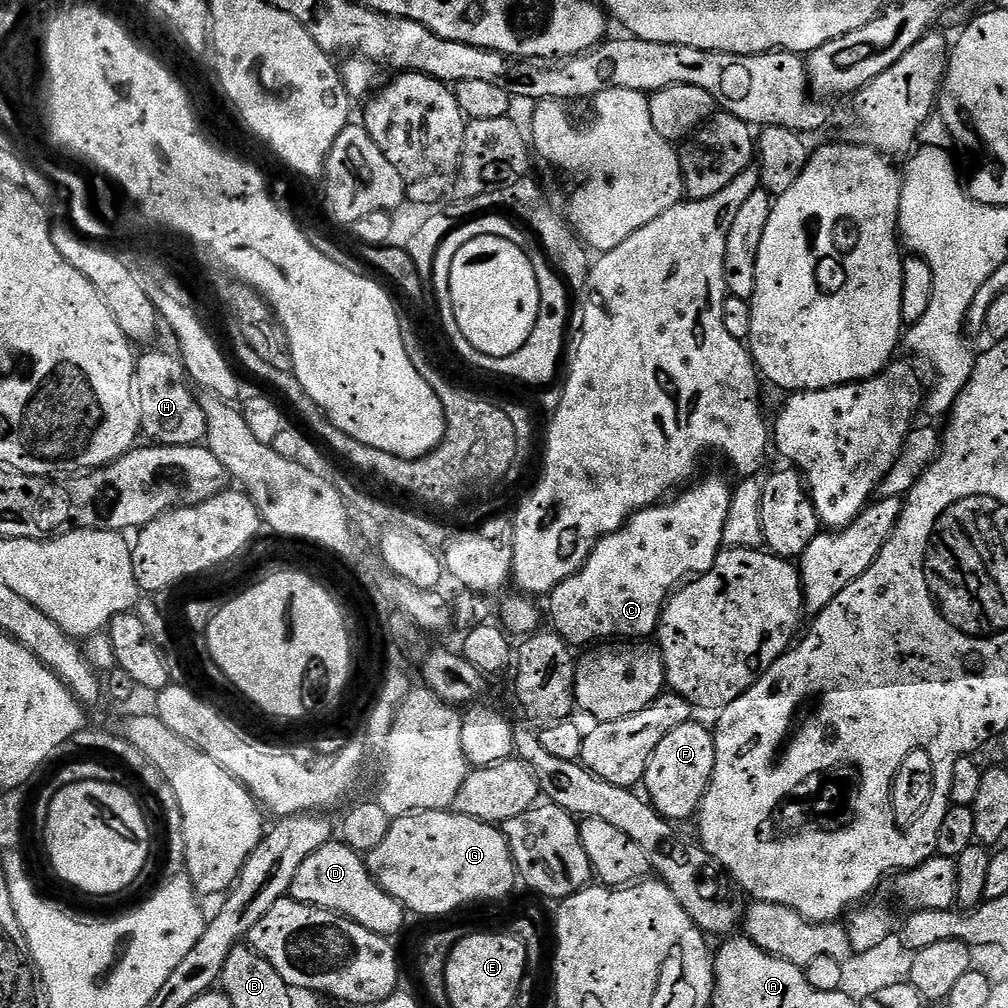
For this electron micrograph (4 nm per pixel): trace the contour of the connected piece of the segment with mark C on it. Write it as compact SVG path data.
M708 476L705 480L699 480L672 498L677 500L669 499L635 512L616 532L603 536L580 567L580 571L561 581L552 591L551 627L568 645L592 646L613 638L651 637L660 626L660 613L664 611L669 596L689 578L698 577L712 569L724 544L726 514L730 512L734 488L720 476Z

